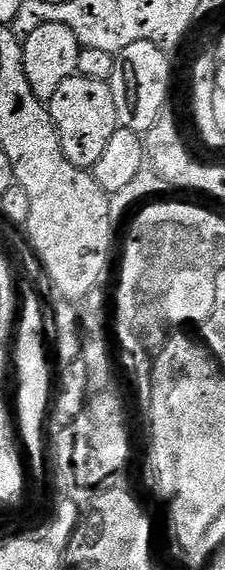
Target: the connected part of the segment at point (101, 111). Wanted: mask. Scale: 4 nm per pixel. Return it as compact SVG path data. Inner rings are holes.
M74 77L65 80L57 92L53 92L49 103L51 119L57 128L65 160L77 168L90 171L97 159L105 153L105 147L115 130L120 129L117 116L117 104L113 104L113 92L110 82Z

